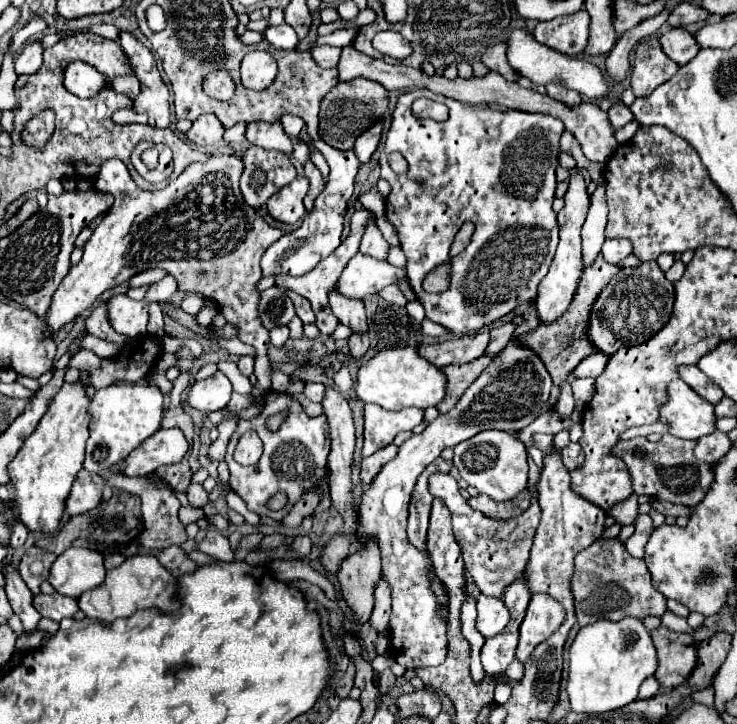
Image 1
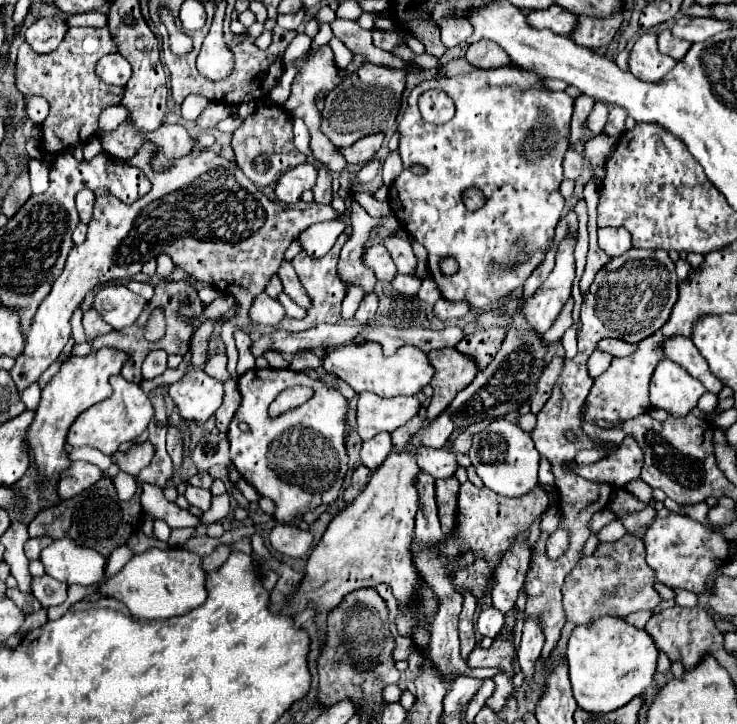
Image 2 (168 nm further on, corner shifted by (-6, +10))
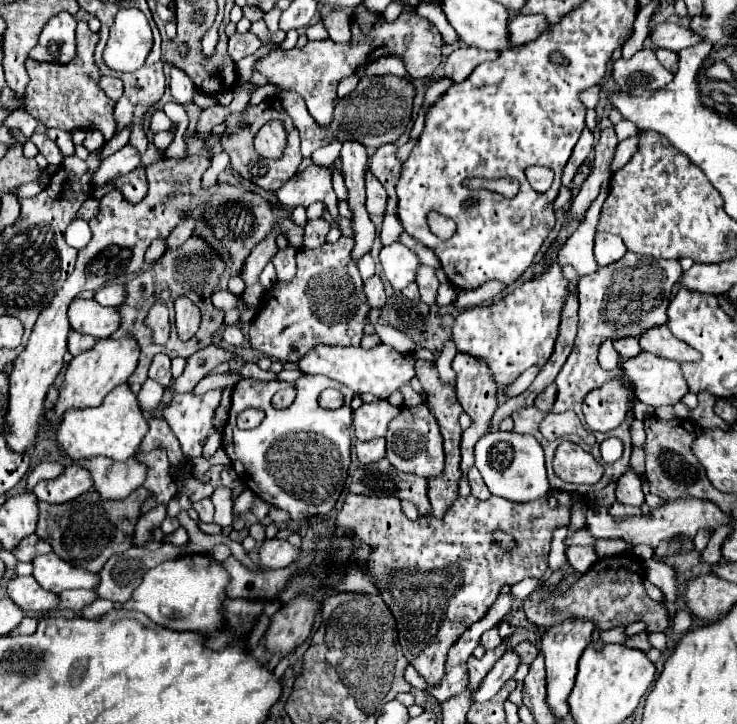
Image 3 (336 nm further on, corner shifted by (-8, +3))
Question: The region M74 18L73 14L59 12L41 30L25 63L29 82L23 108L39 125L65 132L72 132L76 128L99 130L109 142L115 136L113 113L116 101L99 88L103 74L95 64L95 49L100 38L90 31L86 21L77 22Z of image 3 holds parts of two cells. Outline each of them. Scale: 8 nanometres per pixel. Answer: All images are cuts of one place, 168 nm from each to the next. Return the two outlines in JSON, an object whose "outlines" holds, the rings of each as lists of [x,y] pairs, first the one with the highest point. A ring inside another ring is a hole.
{"outlines":[[[[59,12],[41,30],[36,45],[28,56],[39,62],[66,64],[76,55],[77,21],[68,12]]],[[[86,21],[77,22],[75,30],[76,55],[66,64],[39,62],[28,58],[25,63],[29,82],[25,90],[24,110],[35,118],[39,125],[60,129],[65,132],[80,130],[99,130],[106,142],[115,136],[116,122],[112,100],[99,88],[100,68],[95,64],[95,49],[100,40],[97,33],[91,32]]]]}

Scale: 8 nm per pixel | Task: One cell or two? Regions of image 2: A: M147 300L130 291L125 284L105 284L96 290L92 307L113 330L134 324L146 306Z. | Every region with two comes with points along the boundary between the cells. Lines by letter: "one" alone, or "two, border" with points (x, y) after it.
A: one

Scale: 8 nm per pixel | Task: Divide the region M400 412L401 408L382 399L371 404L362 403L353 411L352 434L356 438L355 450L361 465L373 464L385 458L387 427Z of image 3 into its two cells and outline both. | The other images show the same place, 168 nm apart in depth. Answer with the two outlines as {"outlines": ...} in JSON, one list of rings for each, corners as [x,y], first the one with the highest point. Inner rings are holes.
{"outlines":[[[[388,400],[362,403],[362,406],[353,411],[352,434],[360,442],[386,437],[387,427],[400,412],[401,408],[392,406]]],[[[385,437],[376,438],[367,442],[355,441],[355,450],[361,465],[373,464],[379,462],[386,456]]]]}

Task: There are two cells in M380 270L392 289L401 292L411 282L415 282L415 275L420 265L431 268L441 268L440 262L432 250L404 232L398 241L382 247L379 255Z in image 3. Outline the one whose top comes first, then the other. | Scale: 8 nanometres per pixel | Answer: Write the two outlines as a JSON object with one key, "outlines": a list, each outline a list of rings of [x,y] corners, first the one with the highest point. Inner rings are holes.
{"outlines":[[[[404,232],[400,234],[398,242],[403,246],[407,246],[412,253],[416,254],[416,257],[421,262],[421,265],[430,266],[431,268],[441,268],[440,262],[432,250],[426,248],[421,242],[418,242],[415,238],[412,238],[410,234]]],[[[398,241],[382,247],[379,255],[380,270],[392,289],[401,292],[411,282],[415,282],[417,269],[421,265],[416,254]]]]}

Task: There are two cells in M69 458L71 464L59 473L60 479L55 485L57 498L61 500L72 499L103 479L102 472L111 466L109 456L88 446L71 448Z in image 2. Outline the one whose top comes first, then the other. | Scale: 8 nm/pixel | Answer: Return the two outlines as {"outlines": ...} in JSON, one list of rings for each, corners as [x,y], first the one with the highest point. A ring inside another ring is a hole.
{"outlines":[[[[88,446],[71,448],[69,451],[70,462],[83,460],[98,466],[102,472],[111,466],[110,457],[104,455],[100,450]]],[[[77,460],[69,464],[68,469],[59,473],[60,479],[56,483],[57,498],[61,500],[72,499],[103,479],[103,473],[98,466],[83,460]]]]}

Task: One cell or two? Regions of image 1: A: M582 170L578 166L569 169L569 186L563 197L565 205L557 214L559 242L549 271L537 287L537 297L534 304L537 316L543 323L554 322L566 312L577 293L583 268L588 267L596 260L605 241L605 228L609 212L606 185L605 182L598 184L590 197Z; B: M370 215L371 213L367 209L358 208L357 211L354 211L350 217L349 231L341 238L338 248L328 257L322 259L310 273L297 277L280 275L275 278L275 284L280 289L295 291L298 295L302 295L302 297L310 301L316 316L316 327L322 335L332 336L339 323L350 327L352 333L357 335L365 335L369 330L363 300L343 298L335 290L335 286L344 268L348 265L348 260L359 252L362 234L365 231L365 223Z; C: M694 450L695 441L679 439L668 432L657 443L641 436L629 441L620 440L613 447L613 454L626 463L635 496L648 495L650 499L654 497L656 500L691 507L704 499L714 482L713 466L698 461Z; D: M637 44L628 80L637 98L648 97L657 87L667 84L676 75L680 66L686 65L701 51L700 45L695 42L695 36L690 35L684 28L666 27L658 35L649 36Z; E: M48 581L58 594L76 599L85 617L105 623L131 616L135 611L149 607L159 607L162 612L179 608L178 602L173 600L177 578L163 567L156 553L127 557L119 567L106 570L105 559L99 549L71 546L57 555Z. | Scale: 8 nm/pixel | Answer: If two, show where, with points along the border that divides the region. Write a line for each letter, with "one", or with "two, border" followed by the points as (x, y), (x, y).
A: two, border (591, 197), (580, 231), (583, 267)
B: two, border (334, 290), (328, 294), (328, 301), (331, 311), (339, 322)
C: one
D: two, border (658, 35), (661, 48), (679, 66)
E: two, border (107, 570), (104, 580), (100, 584), (90, 590), (86, 590), (76, 599)

